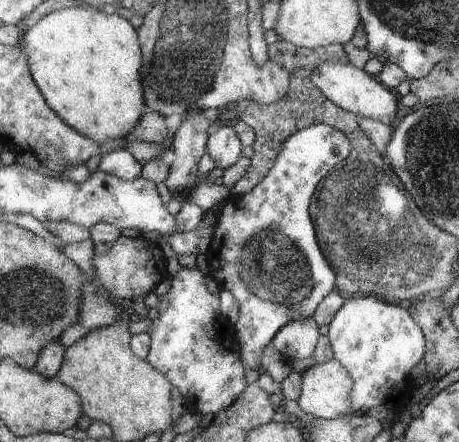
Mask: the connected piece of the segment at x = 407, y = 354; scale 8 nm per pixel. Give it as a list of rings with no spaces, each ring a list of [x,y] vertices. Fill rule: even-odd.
[[[361,295],[348,298],[328,328],[327,335],[332,342],[334,358],[342,362],[354,378],[351,402],[354,404],[355,412],[377,420],[383,420],[391,412],[401,414],[407,407],[414,386],[411,383],[410,372],[419,366],[426,353],[426,335],[411,311],[381,300],[377,296]]]

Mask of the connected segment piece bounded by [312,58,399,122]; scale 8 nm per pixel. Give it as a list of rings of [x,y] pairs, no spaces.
[[[326,58],[314,70],[312,79],[328,99],[346,111],[359,115],[360,118],[367,117],[385,122],[385,120],[393,120],[399,112],[397,93],[387,88],[377,76],[364,72],[363,69],[355,68],[353,64],[334,63],[330,58]]]

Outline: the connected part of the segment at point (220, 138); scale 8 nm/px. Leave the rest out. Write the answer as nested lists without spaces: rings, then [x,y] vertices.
[[[223,126],[208,140],[208,153],[214,158],[218,168],[227,170],[235,166],[241,158],[244,146],[233,126]]]

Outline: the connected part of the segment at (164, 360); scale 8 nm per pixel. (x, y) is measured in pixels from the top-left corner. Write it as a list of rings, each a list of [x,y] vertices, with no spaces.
[[[183,267],[177,274],[167,280],[170,281],[170,289],[164,295],[159,296],[156,308],[159,315],[152,319],[149,336],[152,345],[147,355],[150,362],[157,370],[163,371],[172,382],[175,389],[185,398],[186,408],[193,413],[217,414],[220,410],[231,406],[242,392],[247,388],[246,369],[240,353],[240,344],[236,337],[235,324],[221,314],[221,300],[219,293],[211,290],[207,280],[208,275],[203,274],[199,268],[188,269]]]

